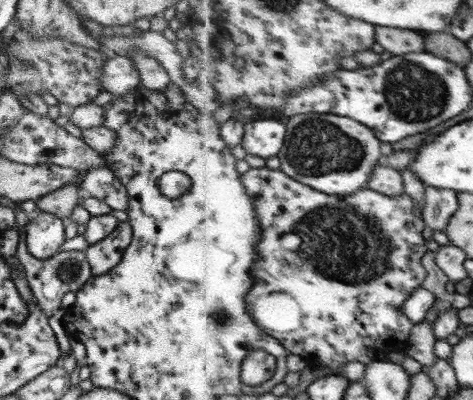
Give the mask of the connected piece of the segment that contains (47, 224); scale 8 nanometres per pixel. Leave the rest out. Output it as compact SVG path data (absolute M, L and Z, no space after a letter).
M33 212L25 224L25 244L28 255L38 261L49 260L61 252L64 226L62 220L49 212Z

